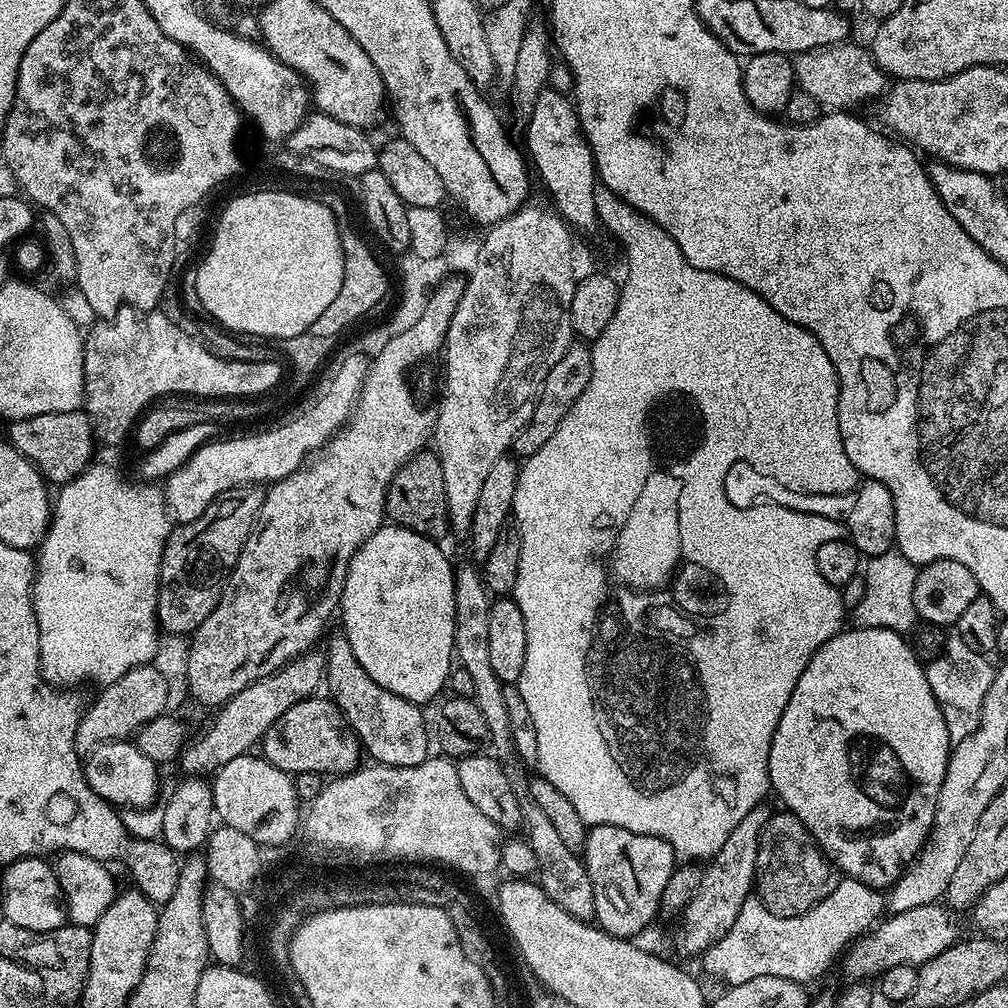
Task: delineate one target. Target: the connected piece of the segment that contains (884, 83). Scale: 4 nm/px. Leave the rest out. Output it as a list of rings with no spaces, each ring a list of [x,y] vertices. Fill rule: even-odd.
[[[852,43],[831,44],[799,53],[794,60],[799,91],[810,94],[810,98],[828,110],[856,110],[867,100],[879,101],[889,87],[889,77],[876,64],[867,47],[859,48]]]

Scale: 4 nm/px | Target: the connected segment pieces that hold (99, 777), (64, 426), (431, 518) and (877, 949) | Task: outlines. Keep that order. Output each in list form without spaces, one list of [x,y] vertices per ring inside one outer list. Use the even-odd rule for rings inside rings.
[[[111,740],[100,744],[87,753],[82,767],[87,784],[107,804],[128,804],[124,806],[132,810],[148,810],[155,805],[152,803],[155,802],[156,791],[160,788],[161,769],[142,750],[138,750],[135,742]]]
[[[83,410],[34,414],[30,418],[13,420],[7,427],[8,443],[12,444],[14,450],[18,450],[18,454],[25,456],[39,470],[49,485],[68,484],[78,473],[93,463],[94,429],[88,413]]]
[[[421,450],[398,469],[388,487],[384,511],[391,523],[399,524],[401,528],[412,528],[434,541],[443,541],[443,536],[449,535],[446,482],[442,478],[442,466],[435,451]]]
[[[935,902],[906,910],[905,913],[891,913],[887,918],[881,919],[847,949],[843,960],[845,959],[844,972],[849,976],[848,980],[864,982],[869,979],[867,976],[876,978],[890,966],[919,966],[957,943],[958,935],[956,936],[956,924],[952,921],[953,913],[947,907],[939,908],[940,906]]]

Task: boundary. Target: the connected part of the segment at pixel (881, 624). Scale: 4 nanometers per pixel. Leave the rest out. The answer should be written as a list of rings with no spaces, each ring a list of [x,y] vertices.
[[[893,548],[885,554],[869,557],[862,570],[866,593],[862,602],[850,612],[850,624],[853,628],[890,629],[904,634],[918,617],[914,610],[914,582],[918,568],[899,549]]]

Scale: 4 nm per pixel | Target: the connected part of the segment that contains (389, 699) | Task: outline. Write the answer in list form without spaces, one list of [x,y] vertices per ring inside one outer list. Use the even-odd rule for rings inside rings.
[[[336,630],[330,636],[327,637],[328,645],[322,648],[327,695],[360,740],[361,749],[367,755],[369,752],[375,763],[395,768],[418,766],[429,759],[430,724],[426,716],[420,713],[423,712],[421,705],[412,704],[406,698],[380,688],[378,682],[374,682],[374,678],[362,670],[362,662],[354,658],[354,650],[350,650],[350,642],[343,631]]]

